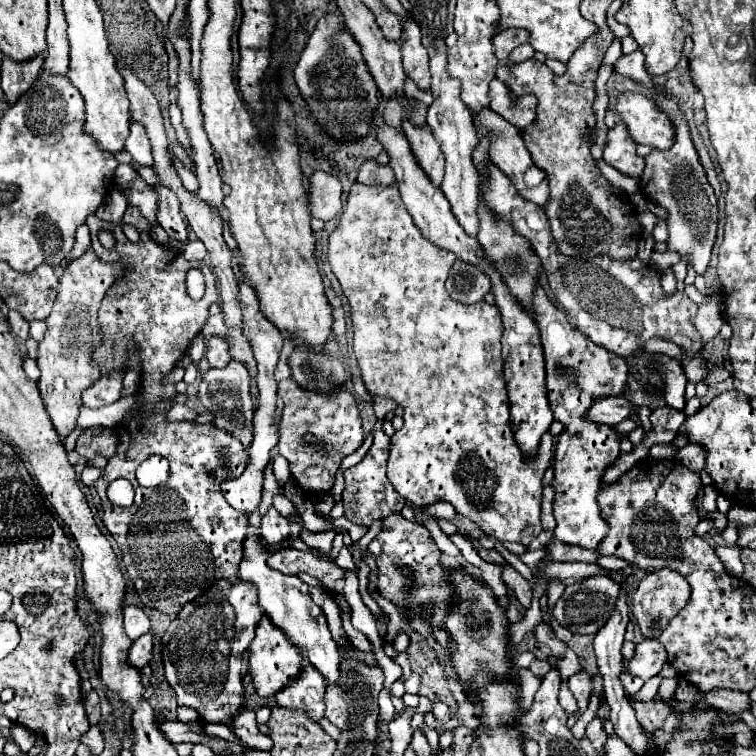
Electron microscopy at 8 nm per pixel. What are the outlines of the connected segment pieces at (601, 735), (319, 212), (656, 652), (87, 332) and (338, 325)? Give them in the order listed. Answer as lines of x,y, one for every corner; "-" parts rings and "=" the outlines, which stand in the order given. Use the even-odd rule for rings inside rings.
592,719
592,721
588,723
588,727
586,727
586,737
592,741
592,745
596,747
598,751
604,749
604,743
606,743
608,735
604,733
604,725
602,725
600,719
=
316,171
310,177
310,211
312,217
330,221
342,211
342,187
340,181
324,171
=
644,639
636,645
636,655
626,663
626,669
646,681
654,677
666,661
666,649
658,639
=
88,249
82,257
74,259
64,269
64,275
58,283
58,297
54,301
50,317
46,319
48,331
38,345
36,363
42,371
38,389
60,437
68,437
74,431
78,409
82,405
80,395
84,389
88,389
94,381
100,379
100,371
90,365
92,357
90,351
100,343
96,313
106,291
118,277
124,275
124,271
126,271
124,263
102,263
94,255
94,251
=
338,307
338,309
334,309
332,313
334,313
332,333
334,333
336,337
342,337
342,335
346,333
346,319
344,319
344,311
342,311
342,307

